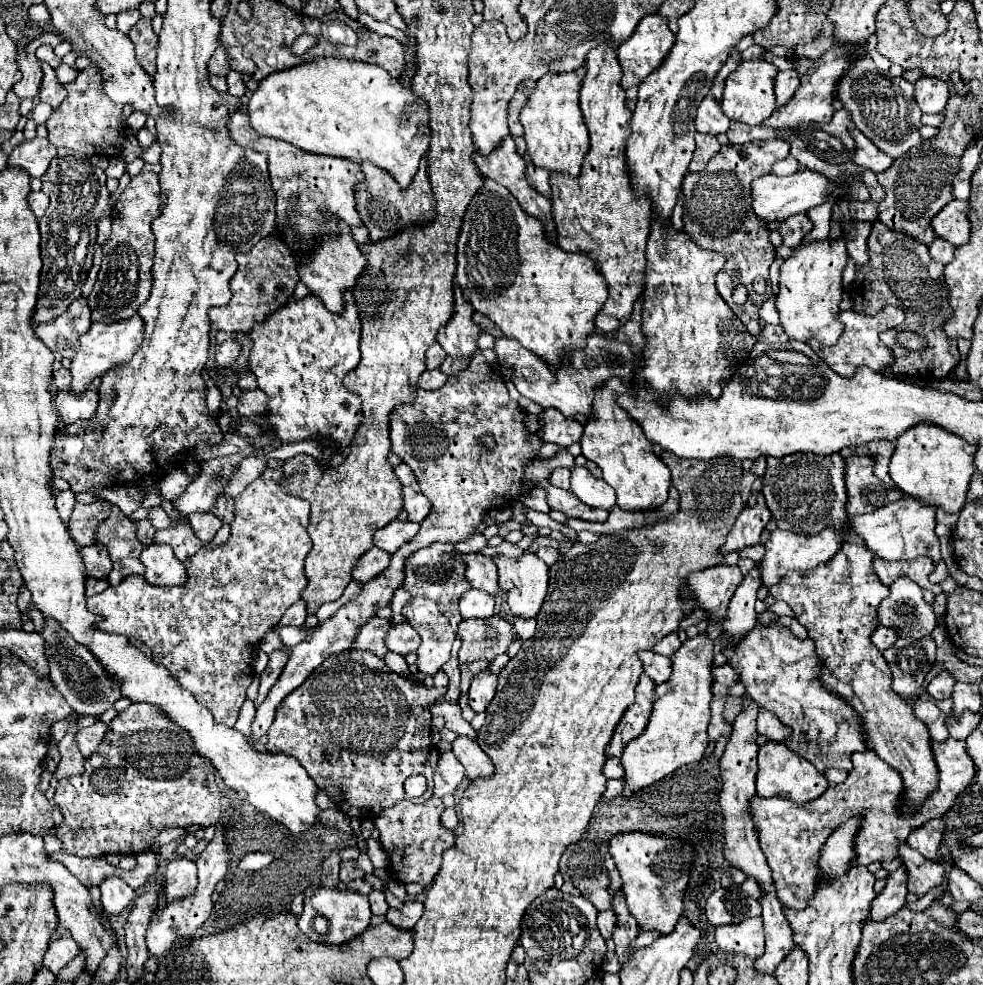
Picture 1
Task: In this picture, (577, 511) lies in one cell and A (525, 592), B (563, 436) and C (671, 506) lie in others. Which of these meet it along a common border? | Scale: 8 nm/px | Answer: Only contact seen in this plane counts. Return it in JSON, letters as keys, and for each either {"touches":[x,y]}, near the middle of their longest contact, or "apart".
{"A":"apart","B":"apart","C":"apart"}

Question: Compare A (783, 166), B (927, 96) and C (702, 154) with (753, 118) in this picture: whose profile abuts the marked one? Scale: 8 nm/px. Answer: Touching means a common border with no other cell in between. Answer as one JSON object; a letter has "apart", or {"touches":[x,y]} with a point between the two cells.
{"A":"apart","B":"apart","C":"apart"}

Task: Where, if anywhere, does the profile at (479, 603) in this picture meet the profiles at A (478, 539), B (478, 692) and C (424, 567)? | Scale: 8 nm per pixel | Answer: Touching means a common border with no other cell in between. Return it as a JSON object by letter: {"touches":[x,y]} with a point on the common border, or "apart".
{"A":"apart","B":"apart","C":{"touches":[458,602]}}

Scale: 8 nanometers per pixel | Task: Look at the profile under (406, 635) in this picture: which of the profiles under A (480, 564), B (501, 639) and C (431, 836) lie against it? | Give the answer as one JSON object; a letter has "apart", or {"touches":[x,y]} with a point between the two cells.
{"A":"apart","B":"apart","C":"apart"}

